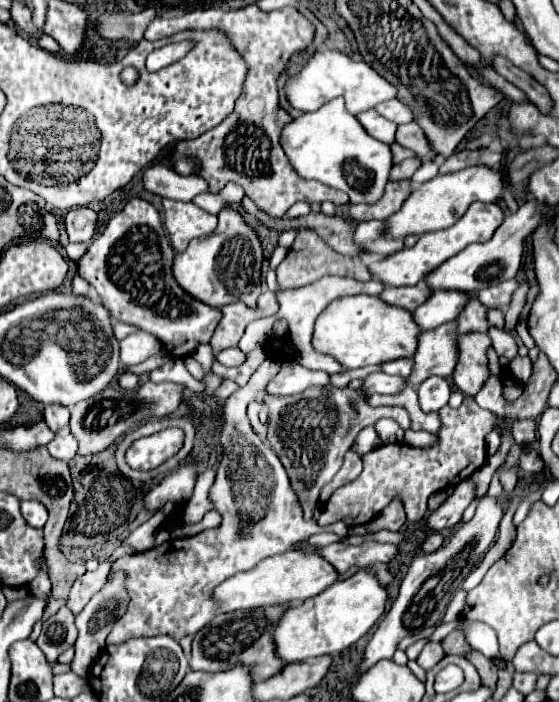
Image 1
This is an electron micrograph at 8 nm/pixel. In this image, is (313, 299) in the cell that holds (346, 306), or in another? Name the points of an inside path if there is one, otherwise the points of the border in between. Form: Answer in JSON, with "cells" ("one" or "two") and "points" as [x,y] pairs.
{"cells":"two","points":[[311,339],[317,317],[335,299],[362,294],[379,296]]}

